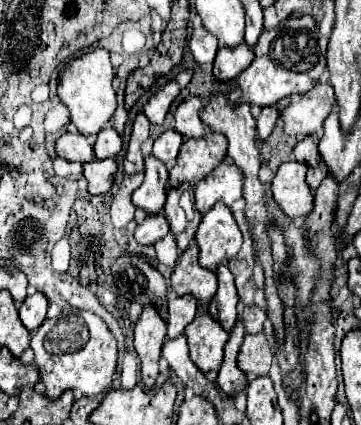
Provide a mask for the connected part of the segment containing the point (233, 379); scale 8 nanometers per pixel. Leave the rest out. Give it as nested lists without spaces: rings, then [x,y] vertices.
[[[238,319],[236,325],[232,327],[232,331],[230,331],[230,339],[224,345],[224,359],[222,359],[222,365],[220,365],[220,371],[218,371],[218,379],[216,379],[218,387],[226,395],[236,395],[238,391],[246,389],[244,373],[236,365],[236,353],[240,351],[242,339],[244,339],[244,325]]]

